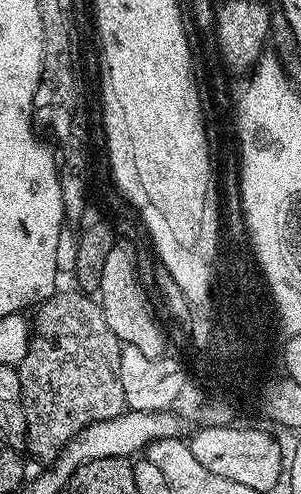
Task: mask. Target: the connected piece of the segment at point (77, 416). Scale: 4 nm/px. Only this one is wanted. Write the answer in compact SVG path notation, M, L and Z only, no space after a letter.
M58 290L50 299L42 301L37 309L38 317L32 320L32 335L27 353L16 365L26 415L25 451L31 452L42 466L53 464L66 449L66 445L89 424L116 418L127 411L124 386L120 386L116 363L120 341L114 337L112 330L108 330L101 303L93 295L81 290L73 291Z

